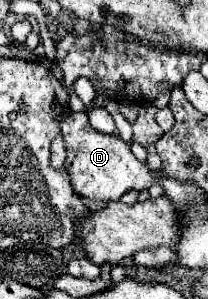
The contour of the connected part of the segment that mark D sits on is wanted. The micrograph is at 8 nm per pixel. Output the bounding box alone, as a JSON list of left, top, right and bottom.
[61,111,165,201]

